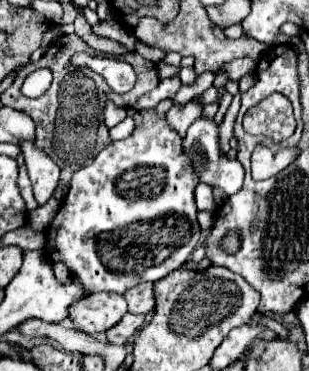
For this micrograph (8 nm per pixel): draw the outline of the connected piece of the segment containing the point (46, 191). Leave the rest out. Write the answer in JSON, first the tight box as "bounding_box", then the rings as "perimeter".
{"bounding_box":[21,140,59,206],"perimeter":[[[21,140],[21,154],[25,158],[27,174],[39,206],[43,206],[55,192],[59,182],[59,166],[35,146],[35,140]]]}

